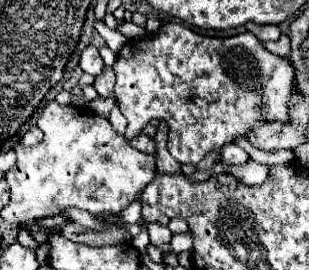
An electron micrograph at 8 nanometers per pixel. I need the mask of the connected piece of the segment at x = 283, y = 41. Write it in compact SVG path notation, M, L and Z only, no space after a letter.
M281 35L277 41L269 41L269 43L265 43L265 47L271 51L271 53L275 53L275 55L289 55L289 47L291 47L291 39L289 39L289 35Z

